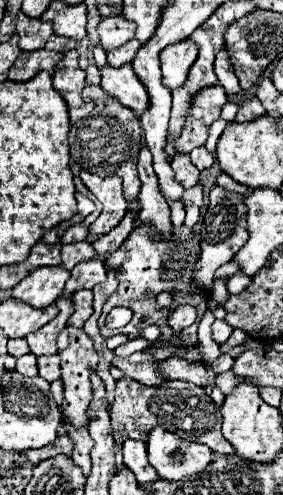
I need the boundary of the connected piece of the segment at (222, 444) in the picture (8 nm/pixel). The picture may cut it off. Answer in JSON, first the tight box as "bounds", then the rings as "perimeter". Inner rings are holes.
{"bounds":[110,378,234,454],"perimeter":[[[122,378],[116,382],[114,394],[116,400],[110,410],[110,418],[112,418],[112,434],[116,444],[122,444],[128,438],[146,440],[150,428],[162,426],[178,434],[182,440],[210,446],[212,452],[234,454],[234,446],[228,440],[224,440],[220,432],[220,418],[216,418],[216,404],[196,402],[194,384],[174,380],[174,382],[162,382],[160,386],[144,386],[130,378]]]}

